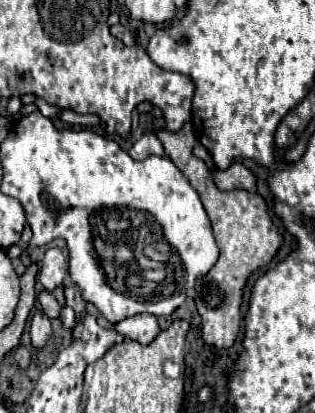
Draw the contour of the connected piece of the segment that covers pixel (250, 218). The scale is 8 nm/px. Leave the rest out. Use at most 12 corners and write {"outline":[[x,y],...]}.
{"outline":[[190,121],[156,131],[210,217],[216,265],[196,285],[204,341],[230,349],[244,285],[284,245],[258,193],[220,191]]}

